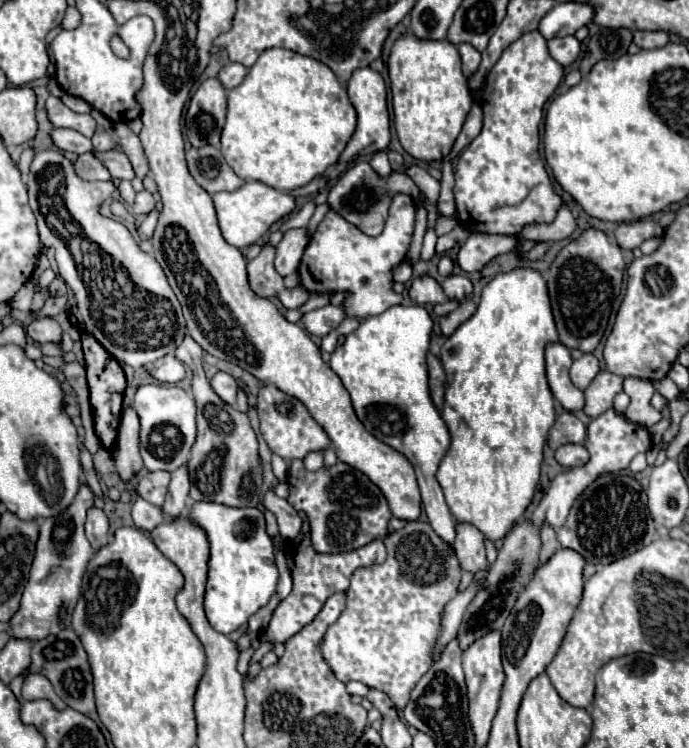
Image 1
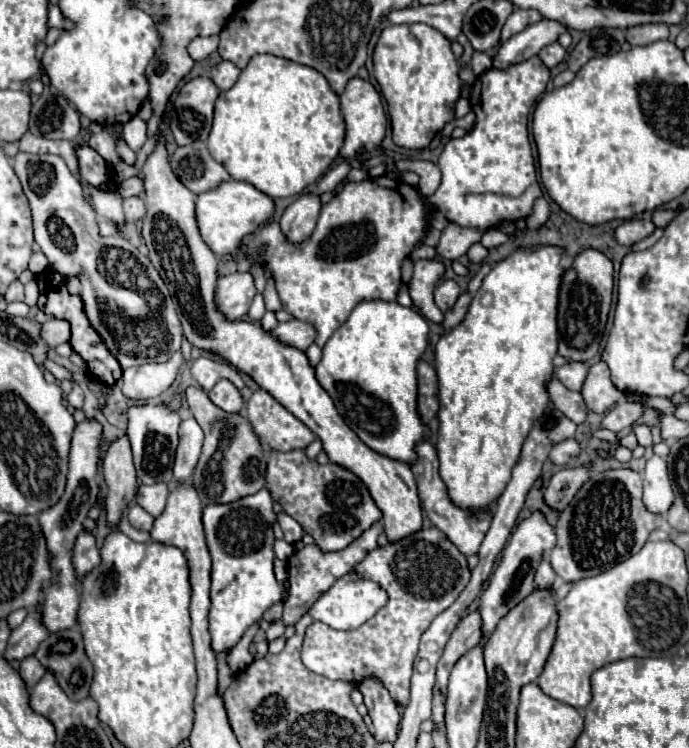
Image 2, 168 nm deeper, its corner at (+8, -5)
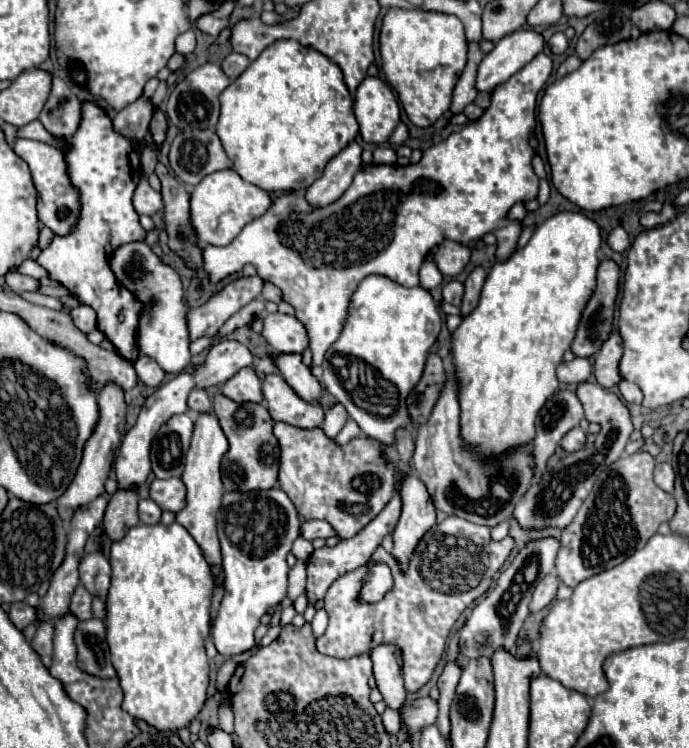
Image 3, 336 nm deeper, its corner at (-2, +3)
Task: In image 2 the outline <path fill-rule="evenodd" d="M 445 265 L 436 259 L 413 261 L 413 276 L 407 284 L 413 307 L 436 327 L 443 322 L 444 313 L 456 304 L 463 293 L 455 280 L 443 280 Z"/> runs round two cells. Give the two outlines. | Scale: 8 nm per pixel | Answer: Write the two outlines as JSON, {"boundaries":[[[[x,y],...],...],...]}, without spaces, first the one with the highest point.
{"boundaries":[[[[422,259],[413,261],[413,276],[407,284],[413,307],[425,317],[430,324],[436,327],[443,322],[444,313],[434,303],[434,289],[441,281],[445,265],[436,259]]],[[[442,278],[434,289],[434,303],[442,310],[442,313],[445,313],[456,304],[462,293],[461,286],[455,280]]]]}

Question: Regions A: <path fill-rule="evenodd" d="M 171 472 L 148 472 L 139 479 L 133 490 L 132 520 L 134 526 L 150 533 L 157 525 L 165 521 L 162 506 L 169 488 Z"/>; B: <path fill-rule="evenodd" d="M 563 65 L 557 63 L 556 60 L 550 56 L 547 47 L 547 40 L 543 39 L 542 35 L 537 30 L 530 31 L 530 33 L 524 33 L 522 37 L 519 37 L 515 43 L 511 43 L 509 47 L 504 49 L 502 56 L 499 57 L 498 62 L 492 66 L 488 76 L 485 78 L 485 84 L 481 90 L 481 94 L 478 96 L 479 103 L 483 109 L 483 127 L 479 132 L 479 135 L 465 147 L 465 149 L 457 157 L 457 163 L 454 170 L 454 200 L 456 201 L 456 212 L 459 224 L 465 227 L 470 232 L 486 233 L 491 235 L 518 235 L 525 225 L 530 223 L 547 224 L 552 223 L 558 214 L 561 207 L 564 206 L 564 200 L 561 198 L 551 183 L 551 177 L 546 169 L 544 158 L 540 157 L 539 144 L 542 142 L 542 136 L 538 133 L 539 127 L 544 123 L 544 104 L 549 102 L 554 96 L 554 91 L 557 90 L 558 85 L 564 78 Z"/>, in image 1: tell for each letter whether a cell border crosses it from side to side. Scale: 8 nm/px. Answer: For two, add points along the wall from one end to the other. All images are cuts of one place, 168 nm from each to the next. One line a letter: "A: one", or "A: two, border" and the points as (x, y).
A: two, border (136, 496), (141, 496), (160, 508)
B: one

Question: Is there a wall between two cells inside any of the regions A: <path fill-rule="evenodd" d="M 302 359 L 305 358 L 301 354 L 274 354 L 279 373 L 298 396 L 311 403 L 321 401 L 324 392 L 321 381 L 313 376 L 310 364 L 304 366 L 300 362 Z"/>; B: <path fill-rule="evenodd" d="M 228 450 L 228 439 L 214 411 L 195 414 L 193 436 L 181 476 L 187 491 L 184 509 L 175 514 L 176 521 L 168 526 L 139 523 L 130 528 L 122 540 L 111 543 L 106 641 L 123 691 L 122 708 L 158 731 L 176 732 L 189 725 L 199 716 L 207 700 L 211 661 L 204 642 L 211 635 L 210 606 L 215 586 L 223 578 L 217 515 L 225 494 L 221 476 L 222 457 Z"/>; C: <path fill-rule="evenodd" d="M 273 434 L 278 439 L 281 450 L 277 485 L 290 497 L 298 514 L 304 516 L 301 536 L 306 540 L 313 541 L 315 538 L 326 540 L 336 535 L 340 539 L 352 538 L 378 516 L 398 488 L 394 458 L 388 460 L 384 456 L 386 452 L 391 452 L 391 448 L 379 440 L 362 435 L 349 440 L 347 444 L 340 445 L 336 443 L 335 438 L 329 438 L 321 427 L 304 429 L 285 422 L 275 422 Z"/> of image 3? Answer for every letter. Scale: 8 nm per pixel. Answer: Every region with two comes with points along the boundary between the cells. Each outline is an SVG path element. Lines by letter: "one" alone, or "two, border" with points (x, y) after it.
A: one
B: two, border (175, 522), (177, 521), (187, 531), (202, 551), (216, 581)
C: two, border (305, 521), (309, 519), (323, 519), (330, 524), (337, 534)

